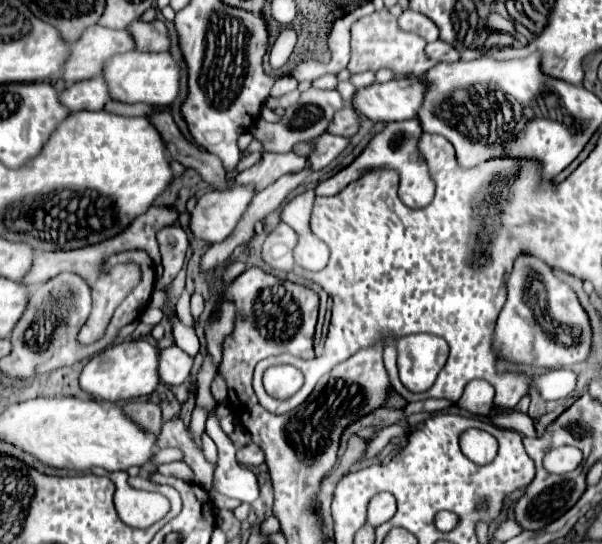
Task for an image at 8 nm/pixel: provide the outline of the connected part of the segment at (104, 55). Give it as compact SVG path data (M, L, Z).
M89 26L85 34L71 44L69 62L65 62L63 80L67 84L79 80L91 80L99 76L105 64L115 54L125 54L135 50L135 42L131 32L125 30L111 30L105 26Z

